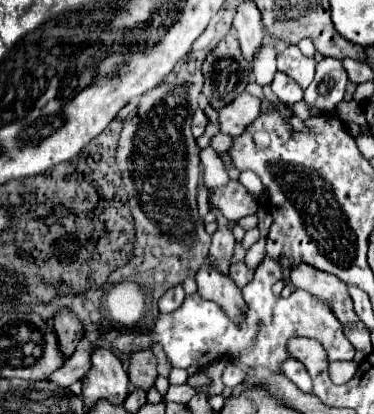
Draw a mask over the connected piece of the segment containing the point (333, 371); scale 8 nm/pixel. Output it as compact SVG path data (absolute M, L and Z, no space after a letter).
M333 362L329 364L329 376L335 384L345 384L353 378L355 362Z

